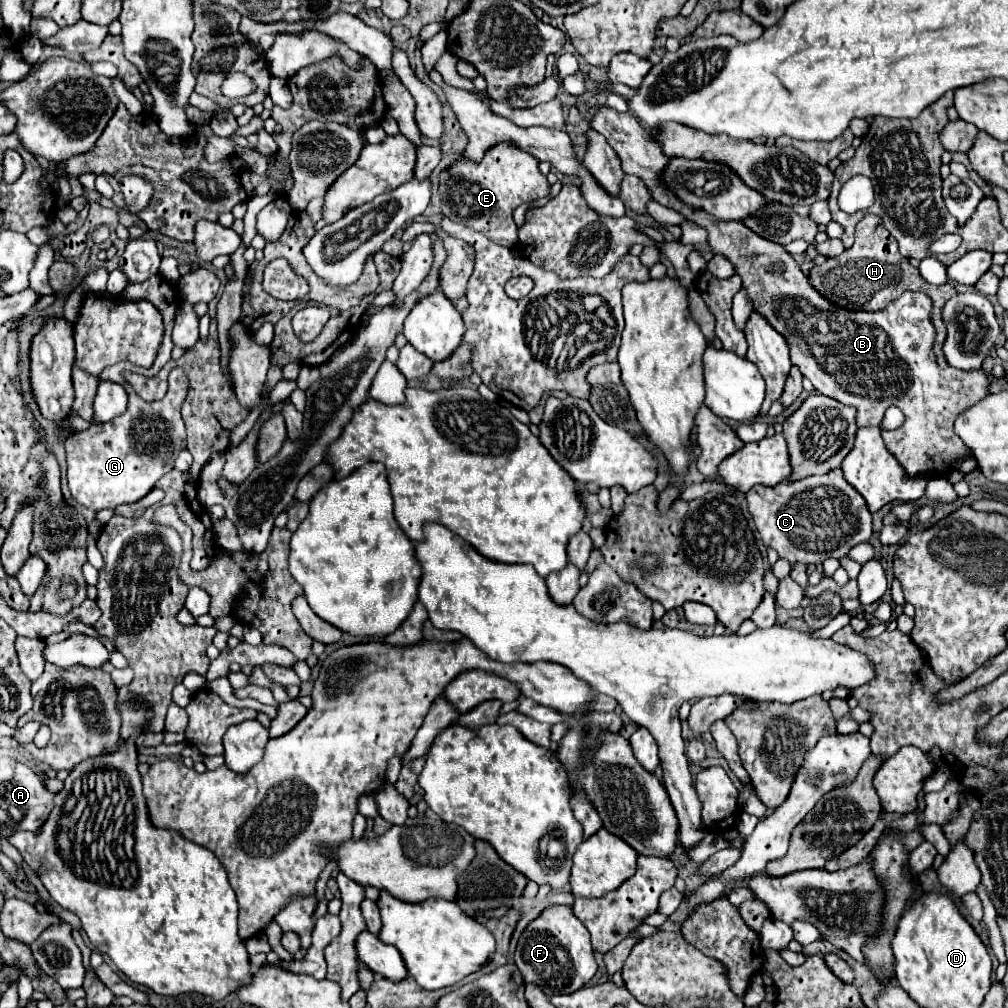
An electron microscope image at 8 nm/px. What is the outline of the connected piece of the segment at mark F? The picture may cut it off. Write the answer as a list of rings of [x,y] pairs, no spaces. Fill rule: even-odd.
[[[554,904],[540,912],[522,932],[516,950],[514,962],[524,978],[544,990],[544,994],[572,994],[580,990],[586,982],[592,980],[598,966],[592,956],[590,934],[586,926],[576,918],[572,906]]]

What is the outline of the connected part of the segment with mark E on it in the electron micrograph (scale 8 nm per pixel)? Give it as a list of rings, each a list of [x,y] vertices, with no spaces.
[[[498,142],[488,148],[480,162],[468,160],[460,154],[454,164],[438,174],[436,190],[442,200],[442,214],[452,222],[464,224],[472,230],[478,230],[488,240],[512,248],[516,244],[516,224],[514,224],[514,210],[536,198],[544,198],[548,194],[548,180],[538,170],[538,160],[532,154],[524,152],[512,142]]]

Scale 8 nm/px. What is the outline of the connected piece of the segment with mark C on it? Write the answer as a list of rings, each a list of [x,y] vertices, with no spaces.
[[[838,468],[824,476],[780,482],[774,488],[754,486],[746,500],[764,546],[774,548],[790,564],[816,564],[826,558],[842,558],[852,546],[868,542],[872,536],[872,514],[866,508],[866,500],[844,480]]]

